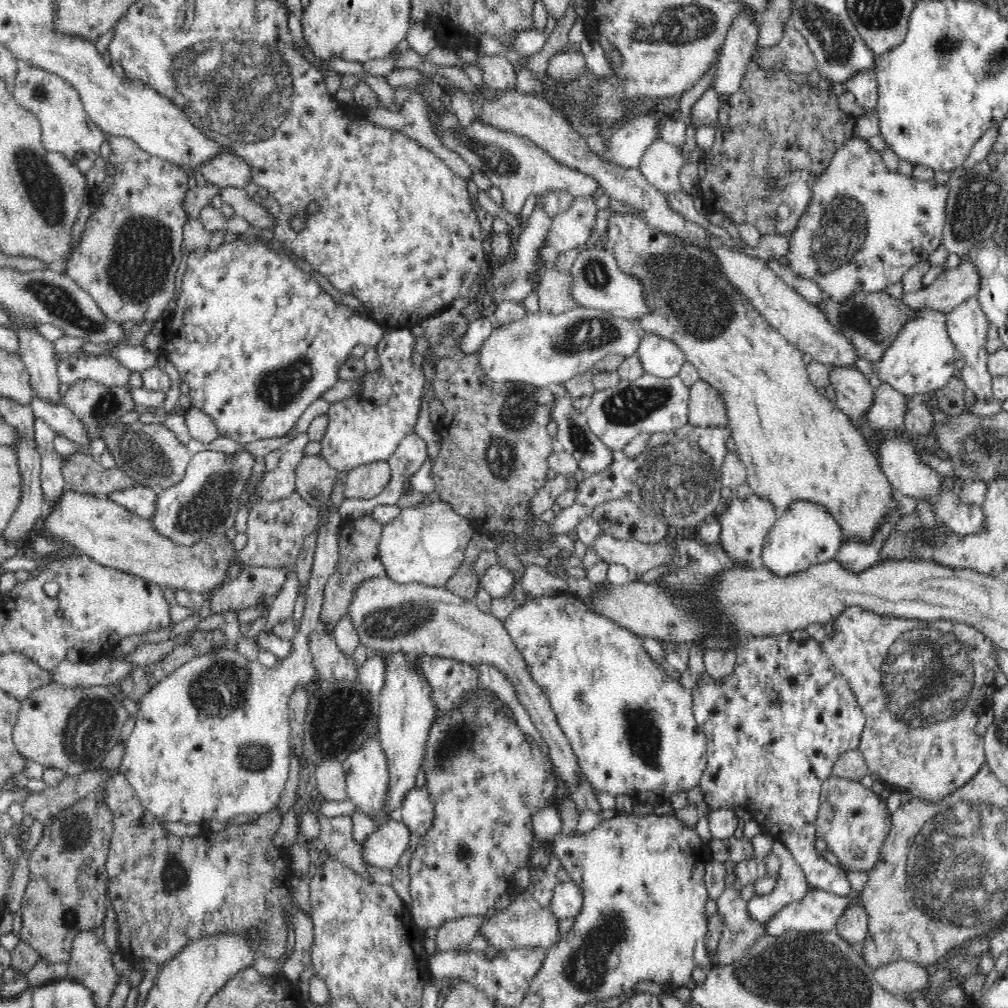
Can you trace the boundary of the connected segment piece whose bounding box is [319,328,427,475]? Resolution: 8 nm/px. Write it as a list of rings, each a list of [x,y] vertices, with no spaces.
[[[387,329],[375,348],[380,361],[376,372],[366,371],[360,392],[328,408],[326,434],[320,440],[321,458],[343,475],[361,465],[388,461],[398,444],[415,428],[425,394],[422,366],[412,363],[414,336],[410,329]]]

